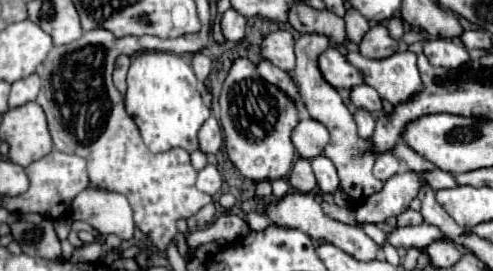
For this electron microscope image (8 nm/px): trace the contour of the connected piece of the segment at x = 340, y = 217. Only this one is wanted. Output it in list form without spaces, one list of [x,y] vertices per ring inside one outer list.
[[[322,201],[322,209],[324,213],[330,217],[330,219],[336,219],[340,223],[346,223],[346,225],[360,225],[354,217],[354,211],[350,207],[338,207],[336,203],[328,203],[328,201]]]

